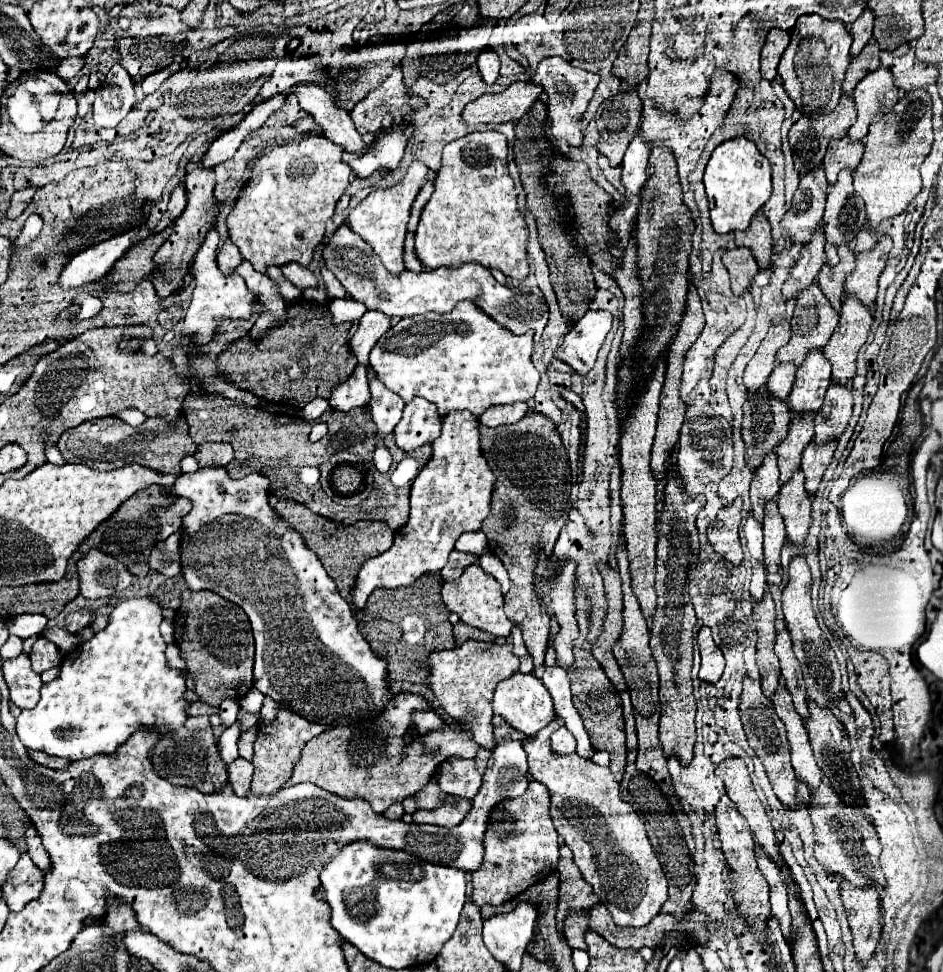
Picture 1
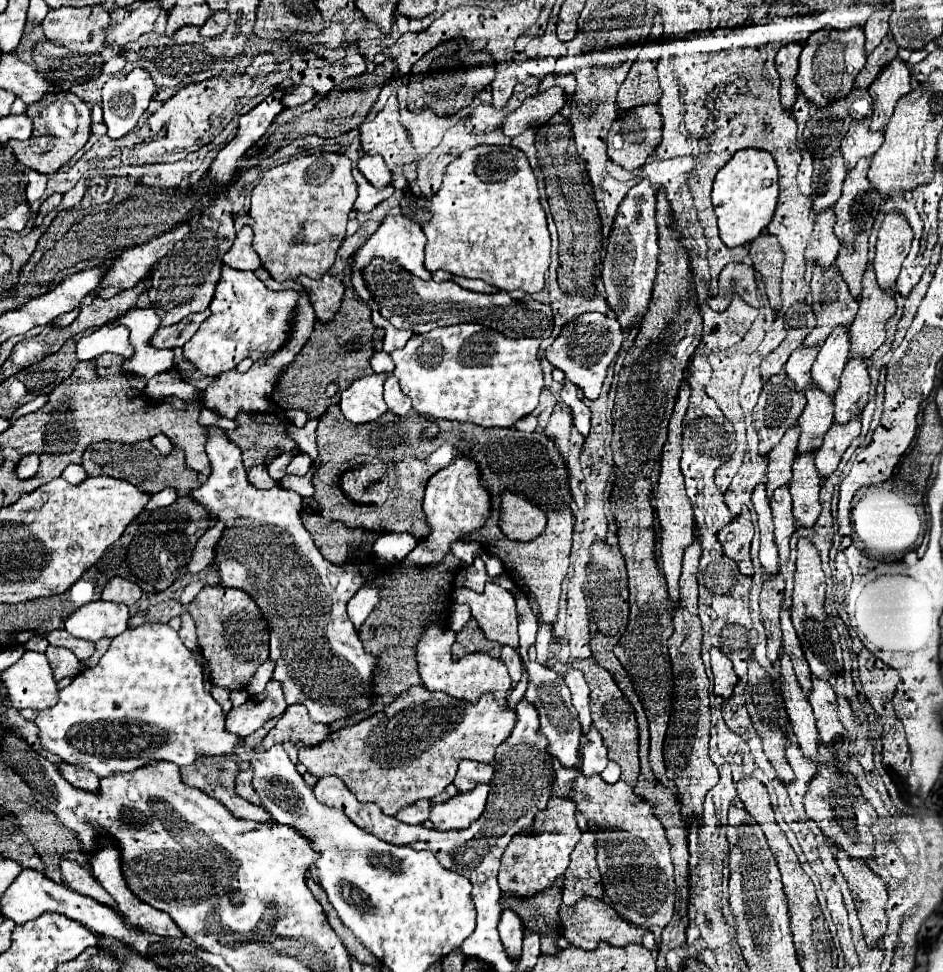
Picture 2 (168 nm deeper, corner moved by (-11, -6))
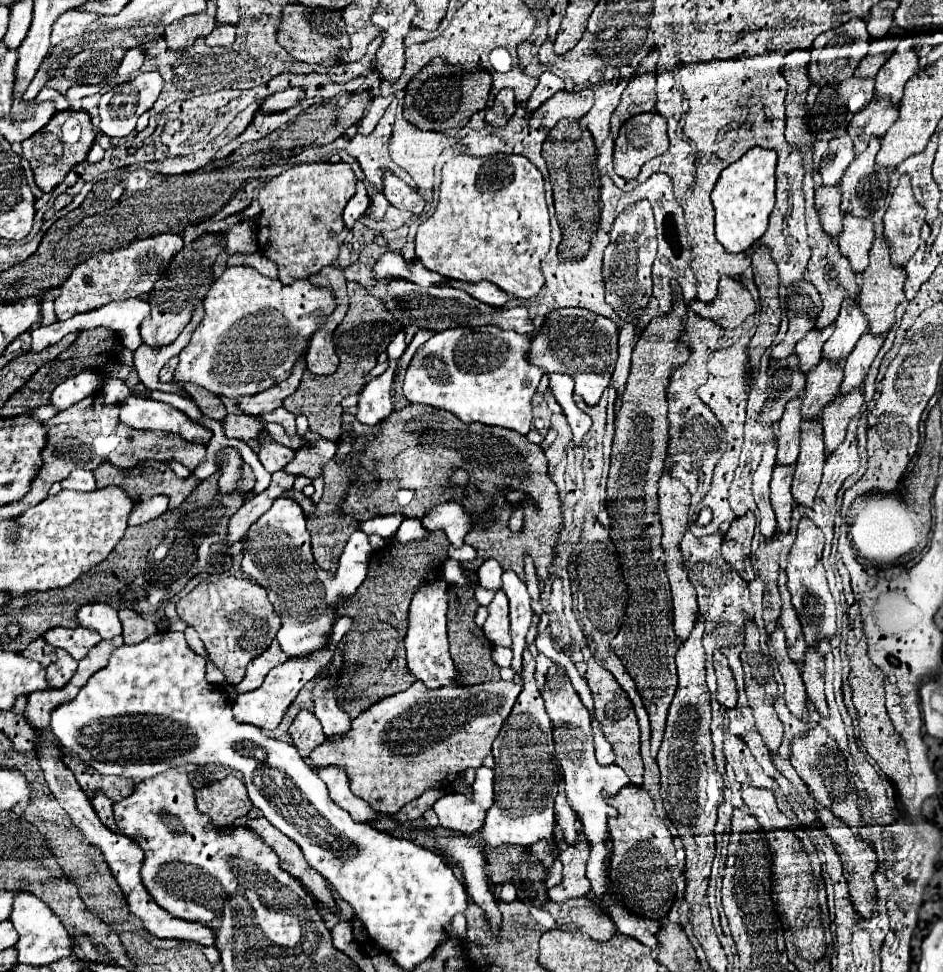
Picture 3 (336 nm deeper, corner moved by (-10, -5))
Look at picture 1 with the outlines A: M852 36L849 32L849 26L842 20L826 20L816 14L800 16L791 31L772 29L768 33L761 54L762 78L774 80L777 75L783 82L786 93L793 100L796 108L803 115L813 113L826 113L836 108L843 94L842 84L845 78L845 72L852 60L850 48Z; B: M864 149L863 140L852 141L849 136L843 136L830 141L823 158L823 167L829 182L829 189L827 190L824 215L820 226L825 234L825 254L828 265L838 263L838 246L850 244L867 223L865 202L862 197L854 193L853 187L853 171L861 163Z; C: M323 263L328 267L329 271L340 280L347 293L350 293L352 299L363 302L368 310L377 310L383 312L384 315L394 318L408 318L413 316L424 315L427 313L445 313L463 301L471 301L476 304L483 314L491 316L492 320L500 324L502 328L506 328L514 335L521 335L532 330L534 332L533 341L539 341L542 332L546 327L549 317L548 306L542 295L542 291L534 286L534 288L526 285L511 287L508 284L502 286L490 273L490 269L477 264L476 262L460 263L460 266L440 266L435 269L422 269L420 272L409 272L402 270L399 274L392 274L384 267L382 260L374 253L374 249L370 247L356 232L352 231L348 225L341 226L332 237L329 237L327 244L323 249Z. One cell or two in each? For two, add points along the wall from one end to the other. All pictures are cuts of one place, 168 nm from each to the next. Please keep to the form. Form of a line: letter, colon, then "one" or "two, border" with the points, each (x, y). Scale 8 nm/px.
A: two, border (789, 31), (789, 43), (780, 56), (776, 68), (777, 74)
B: two, border (852, 171), (844, 167), (837, 174), (835, 181), (829, 185)
C: one

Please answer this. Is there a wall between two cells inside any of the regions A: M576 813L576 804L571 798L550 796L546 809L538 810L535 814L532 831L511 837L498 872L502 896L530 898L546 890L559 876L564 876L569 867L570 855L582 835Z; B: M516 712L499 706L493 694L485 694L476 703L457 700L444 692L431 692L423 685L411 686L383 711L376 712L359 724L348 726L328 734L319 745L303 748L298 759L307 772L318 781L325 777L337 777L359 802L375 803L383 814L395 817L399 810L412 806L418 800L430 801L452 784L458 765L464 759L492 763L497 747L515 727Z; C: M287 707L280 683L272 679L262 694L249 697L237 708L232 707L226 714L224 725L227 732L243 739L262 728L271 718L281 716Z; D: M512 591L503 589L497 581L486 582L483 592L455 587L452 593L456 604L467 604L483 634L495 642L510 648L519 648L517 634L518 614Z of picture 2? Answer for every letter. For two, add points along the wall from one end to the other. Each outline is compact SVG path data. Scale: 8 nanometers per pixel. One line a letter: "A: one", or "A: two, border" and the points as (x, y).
A: one
B: one
C: one
D: one

